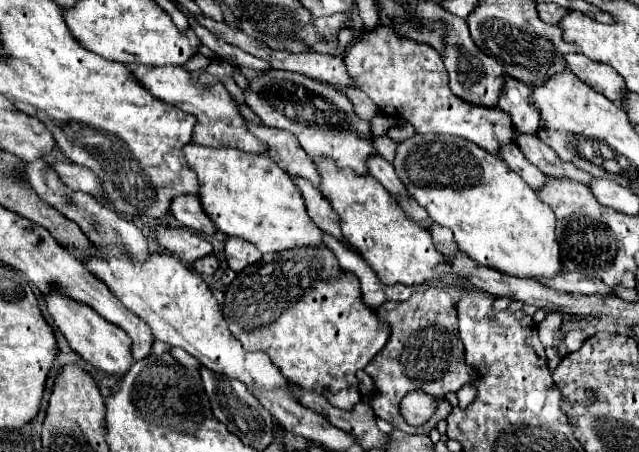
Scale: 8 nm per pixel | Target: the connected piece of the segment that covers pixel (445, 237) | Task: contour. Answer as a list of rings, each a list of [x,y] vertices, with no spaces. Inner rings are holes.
[[[434,225],[434,227],[430,229],[430,233],[432,233],[432,237],[434,237],[434,245],[436,245],[436,247],[440,249],[440,253],[444,253],[446,257],[452,257],[454,253],[460,251],[450,229],[440,227],[440,225]]]

